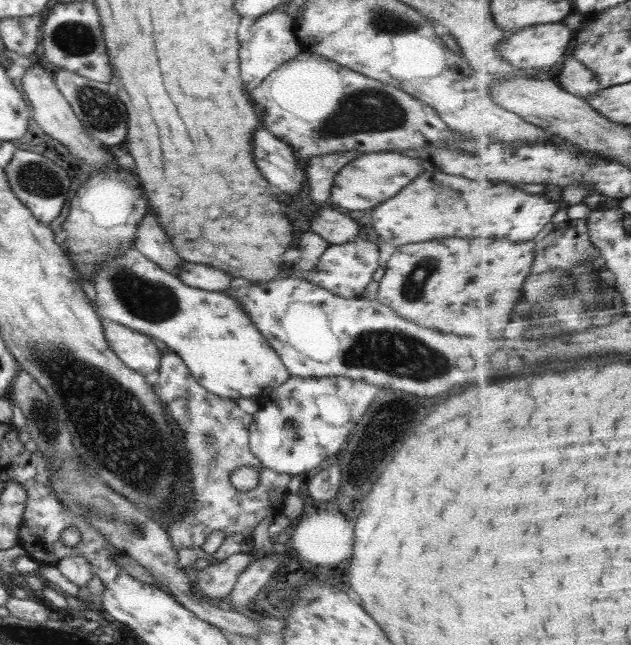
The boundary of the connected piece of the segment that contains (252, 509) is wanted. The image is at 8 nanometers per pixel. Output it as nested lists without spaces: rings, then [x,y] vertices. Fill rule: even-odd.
[[[161,352],[160,366],[158,367],[159,378],[156,383],[153,384],[153,389],[156,395],[162,399],[162,404],[166,405],[166,409],[169,415],[174,420],[180,420],[176,422],[176,426],[182,430],[186,438],[184,442],[184,450],[192,452],[192,454],[186,454],[186,466],[190,468],[192,472],[192,498],[194,500],[186,503],[188,513],[180,521],[169,522],[166,526],[166,532],[172,541],[172,547],[176,550],[180,548],[193,548],[196,554],[202,553],[202,548],[206,542],[208,535],[217,529],[223,530],[225,536],[235,532],[242,533],[246,536],[252,536],[255,526],[268,518],[268,516],[276,516],[281,512],[281,508],[284,504],[284,499],[288,495],[288,484],[292,475],[276,472],[262,466],[258,457],[252,454],[249,448],[249,427],[252,424],[254,417],[252,415],[242,411],[238,407],[237,401],[231,398],[225,400],[208,392],[200,383],[192,376],[192,373],[188,370],[185,362],[174,352]],[[238,466],[250,466],[260,469],[260,484],[254,488],[254,490],[248,490],[248,492],[242,492],[238,490],[230,480],[232,471],[238,468]]]

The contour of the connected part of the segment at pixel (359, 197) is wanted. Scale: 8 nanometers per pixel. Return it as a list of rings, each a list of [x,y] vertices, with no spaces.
[[[394,152],[362,154],[362,158],[344,166],[336,174],[331,186],[329,201],[348,210],[368,210],[384,203],[408,185],[410,180],[416,179],[425,172],[420,162],[414,160],[415,154],[408,154],[408,156],[394,154]]]

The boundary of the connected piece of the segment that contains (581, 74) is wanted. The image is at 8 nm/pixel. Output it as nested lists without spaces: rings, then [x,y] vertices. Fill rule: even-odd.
[[[574,54],[567,55],[564,63],[563,72],[559,77],[559,84],[566,90],[572,91],[572,94],[592,98],[604,89],[602,83],[600,83],[598,73],[588,68]]]

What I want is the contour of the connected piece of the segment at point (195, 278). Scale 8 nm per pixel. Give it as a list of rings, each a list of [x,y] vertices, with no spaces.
[[[186,261],[178,267],[177,277],[188,286],[210,292],[221,292],[224,288],[228,288],[232,282],[232,278],[224,276],[224,272],[220,272],[216,268]]]

